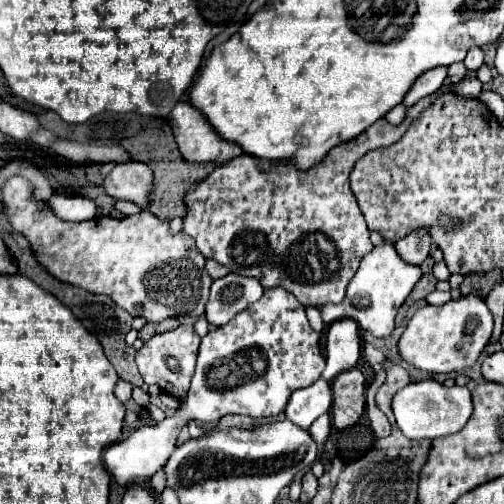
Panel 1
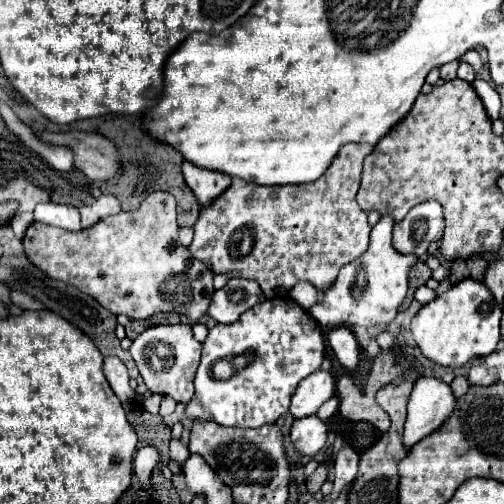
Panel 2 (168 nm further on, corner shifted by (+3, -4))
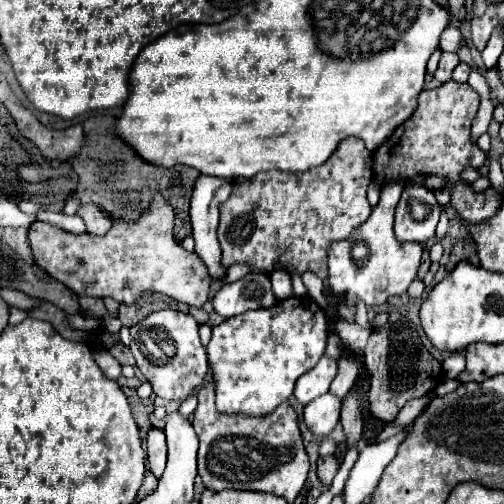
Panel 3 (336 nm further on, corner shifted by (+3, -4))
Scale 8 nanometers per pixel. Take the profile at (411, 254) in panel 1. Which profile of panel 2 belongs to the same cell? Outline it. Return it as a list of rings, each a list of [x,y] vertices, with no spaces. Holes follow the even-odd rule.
[[[424,202],[412,208],[406,218],[394,224],[392,244],[402,254],[416,254],[418,258],[426,256],[426,250],[432,242],[438,242],[444,232],[442,208],[438,202]]]

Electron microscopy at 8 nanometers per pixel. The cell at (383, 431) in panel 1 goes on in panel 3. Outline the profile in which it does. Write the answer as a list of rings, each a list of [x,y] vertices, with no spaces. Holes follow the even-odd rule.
[[[390,310],[388,324],[376,328],[370,334],[364,356],[366,356],[366,372],[370,374],[370,390],[368,390],[370,412],[384,422],[392,422],[410,398],[428,394],[444,378],[442,364],[424,348],[414,322],[408,320],[400,310]]]

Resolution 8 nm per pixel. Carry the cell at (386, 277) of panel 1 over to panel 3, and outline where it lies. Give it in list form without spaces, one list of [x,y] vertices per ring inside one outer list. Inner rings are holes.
[[[388,182],[382,186],[380,202],[374,206],[370,218],[352,232],[352,238],[338,240],[336,244],[330,244],[328,250],[328,284],[330,290],[344,298],[348,304],[356,304],[356,300],[364,300],[368,306],[372,304],[384,304],[388,296],[402,294],[410,286],[410,282],[416,278],[416,272],[420,268],[422,258],[422,246],[416,242],[400,244],[394,236],[392,222],[394,222],[394,208],[400,200],[404,184],[402,182]]]

